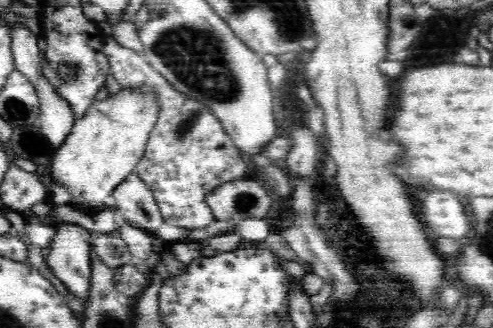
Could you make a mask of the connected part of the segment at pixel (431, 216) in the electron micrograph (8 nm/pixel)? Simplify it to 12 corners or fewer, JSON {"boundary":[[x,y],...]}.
{"boundary":[[451,191],[418,193],[418,208],[435,235],[469,233],[465,205]]}

